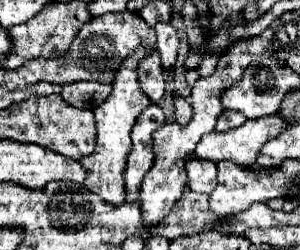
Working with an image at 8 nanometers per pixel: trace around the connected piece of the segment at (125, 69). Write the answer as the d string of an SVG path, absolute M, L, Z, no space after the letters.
M139 47L121 63L119 71L115 73L115 81L113 81L113 89L111 89L109 97L95 109L95 123L97 123L95 151L79 161L87 169L85 187L89 191L97 193L101 199L105 199L111 205L121 205L125 199L123 171L125 171L127 155L131 151L131 137L129 135L131 135L131 127L135 125L135 121L139 117L139 111L143 111L143 107L147 107L147 103L149 103L147 95L139 87L137 67L139 67L139 61L145 59L151 51L153 51L153 47Z

